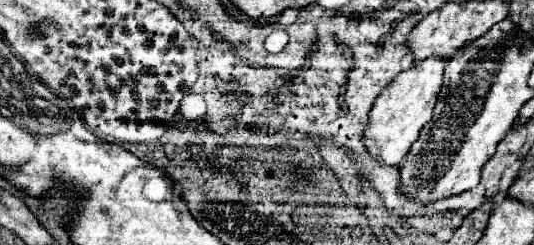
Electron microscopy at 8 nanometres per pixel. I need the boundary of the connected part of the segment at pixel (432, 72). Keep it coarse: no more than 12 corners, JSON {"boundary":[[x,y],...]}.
{"boundary":[[443,60],[403,70],[375,100],[363,144],[403,166],[431,118]]}

